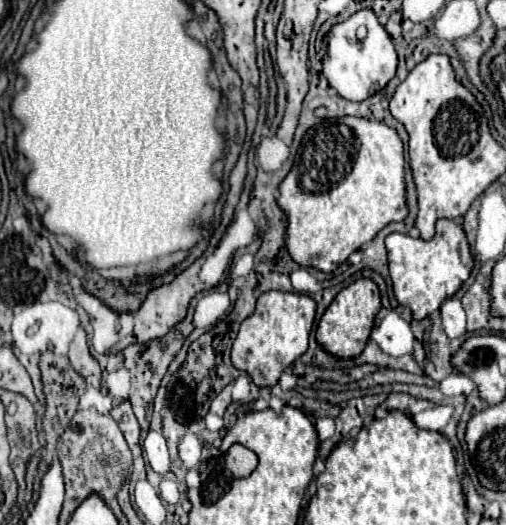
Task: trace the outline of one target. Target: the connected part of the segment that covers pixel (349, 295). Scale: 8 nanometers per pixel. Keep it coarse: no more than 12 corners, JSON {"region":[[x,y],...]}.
{"region":[[370,278],[328,306],[316,340],[338,358],[364,350],[380,308]]}

